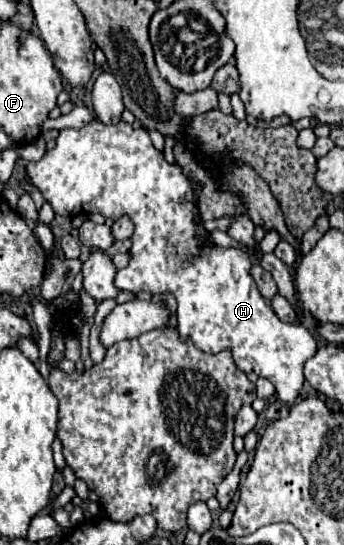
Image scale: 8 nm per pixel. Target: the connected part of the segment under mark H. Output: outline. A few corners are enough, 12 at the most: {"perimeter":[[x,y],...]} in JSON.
{"perimeter":[[62,129],[20,163],[56,215],[134,221],[122,291],[292,405],[316,355],[146,129]]}

